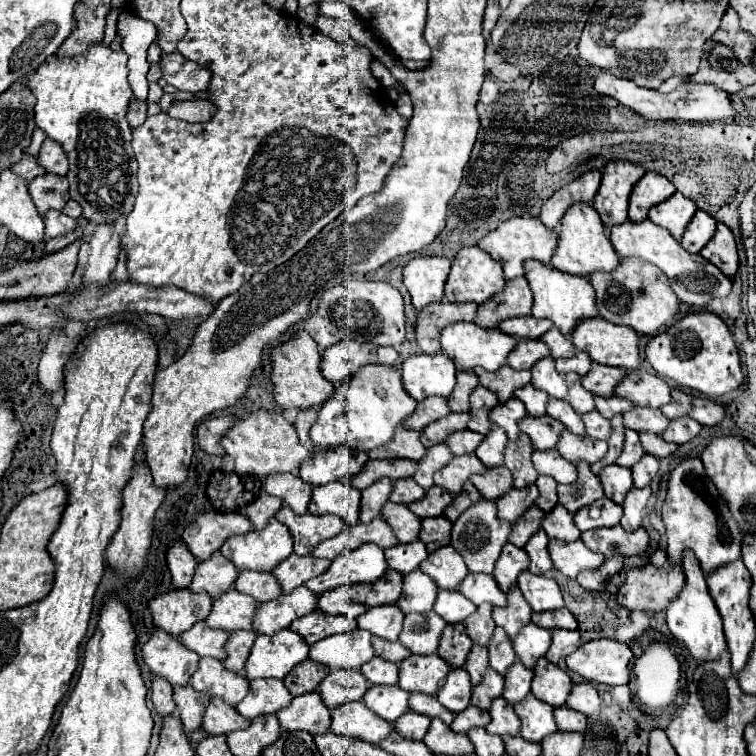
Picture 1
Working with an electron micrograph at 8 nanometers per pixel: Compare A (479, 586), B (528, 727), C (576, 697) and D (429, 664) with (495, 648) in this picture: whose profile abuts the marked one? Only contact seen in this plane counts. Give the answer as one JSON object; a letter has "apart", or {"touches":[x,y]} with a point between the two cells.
{"A":"apart","B":"apart","C":"apart","D":"apart"}

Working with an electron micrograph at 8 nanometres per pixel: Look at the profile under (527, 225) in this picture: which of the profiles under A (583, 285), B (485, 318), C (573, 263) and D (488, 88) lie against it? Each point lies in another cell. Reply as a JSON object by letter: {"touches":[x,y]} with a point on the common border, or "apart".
{"A":{"touches":[534,259]},"B":{"touches":[515,277]},"C":{"touches":[555,247]},"D":"apart"}

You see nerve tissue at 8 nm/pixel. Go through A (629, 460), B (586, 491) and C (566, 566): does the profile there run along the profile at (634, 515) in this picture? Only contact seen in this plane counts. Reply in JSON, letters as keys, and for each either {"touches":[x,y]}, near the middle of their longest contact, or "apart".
{"A":"apart","B":"apart","C":"apart"}

